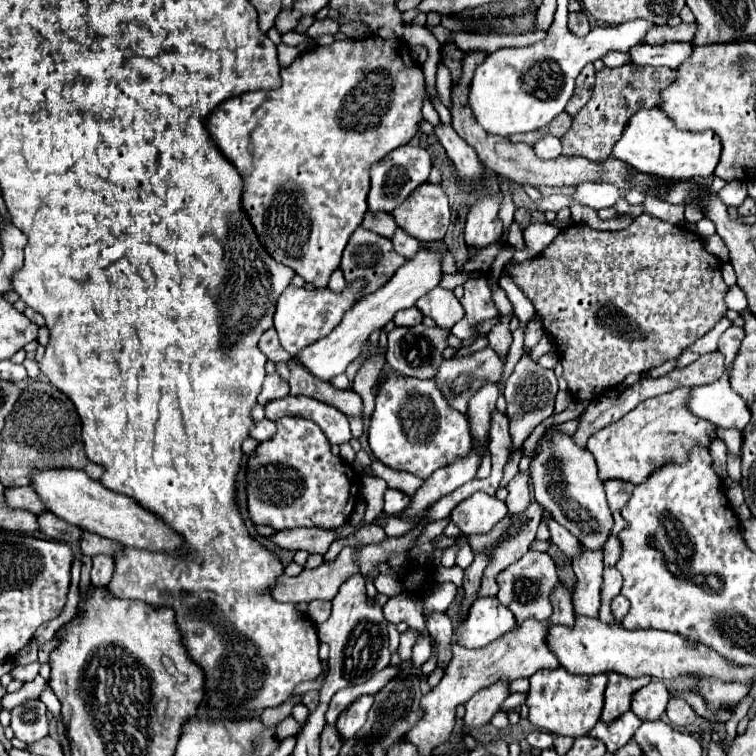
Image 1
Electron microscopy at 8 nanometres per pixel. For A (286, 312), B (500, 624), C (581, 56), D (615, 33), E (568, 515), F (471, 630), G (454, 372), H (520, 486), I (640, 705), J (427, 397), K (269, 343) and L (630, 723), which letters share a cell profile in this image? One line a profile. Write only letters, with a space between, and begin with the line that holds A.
A
B F
C D
E
G
H
I
J
K
L

